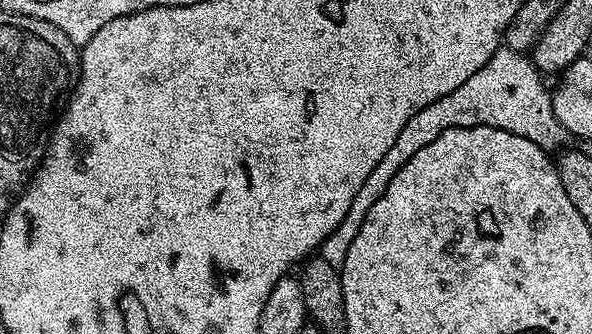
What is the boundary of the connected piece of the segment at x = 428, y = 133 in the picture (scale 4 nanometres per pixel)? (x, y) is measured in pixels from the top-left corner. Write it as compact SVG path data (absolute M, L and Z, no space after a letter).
M497 49L492 59L483 67L479 67L479 71L475 71L475 75L471 75L471 79L467 79L467 83L455 87L455 91L451 91L451 95L443 95L443 99L435 99L435 103L423 107L423 111L419 111L419 115L411 115L411 119L407 119L407 127L403 127L403 131L399 131L395 143L391 143L391 148L387 150L387 155L383 155L383 159L379 159L379 163L375 163L371 175L367 175L363 187L359 187L359 191L355 191L355 195L351 199L351 207L347 211L343 223L339 223L339 227L335 227L335 231L331 231L329 238L321 245L319 255L322 259L333 266L341 266L343 259L347 259L347 247L351 247L351 239L355 239L355 235L359 235L359 227L363 223L367 211L371 211L371 207L375 207L375 199L379 199L379 195L383 195L383 191L387 191L387 183L391 183L391 179L395 179L395 175L401 170L403 163L407 163L407 159L411 159L411 155L423 151L423 147L427 147L427 143L439 139L439 135L443 135L443 131L486 125L503 131L511 131L515 135L523 135L523 139L531 139L531 143L535 143L546 151L554 151L553 149L561 151L568 146L565 144L571 141L571 136L555 117L555 111L552 110L550 86L547 87L541 82L543 74L540 69L534 67L532 60L518 60L521 62L517 65L517 113L513 113L511 106L505 105L505 57L507 58L506 50Z

